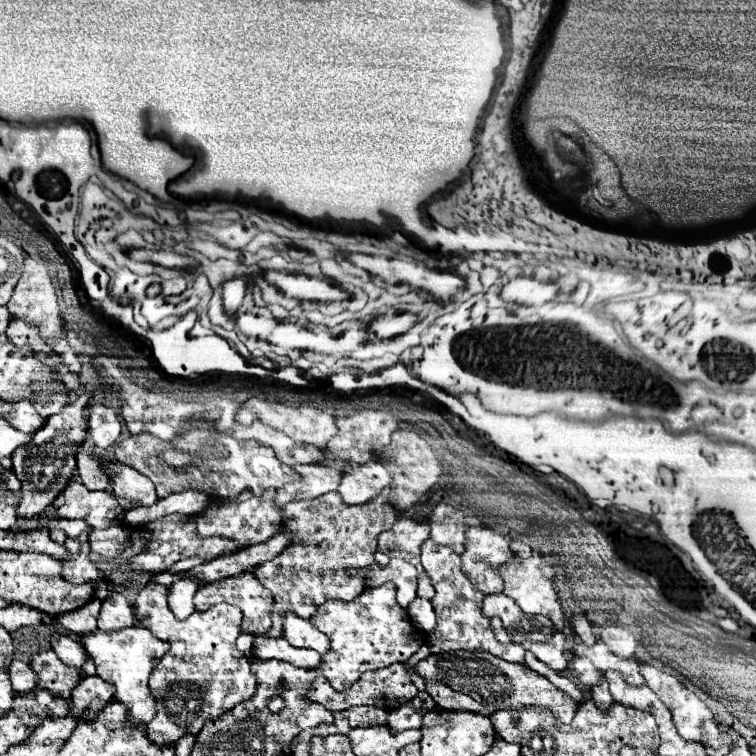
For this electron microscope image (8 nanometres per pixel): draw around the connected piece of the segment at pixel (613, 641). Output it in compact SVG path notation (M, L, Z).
M609 626L603 628L599 634L599 640L607 644L607 648L611 648L611 652L623 656L623 658L633 658L635 650L639 646L639 640L625 628L621 626Z

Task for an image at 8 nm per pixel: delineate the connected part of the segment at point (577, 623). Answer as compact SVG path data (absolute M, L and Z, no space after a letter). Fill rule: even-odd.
M575 616L575 618L573 618L573 630L575 630L575 634L581 638L581 642L587 644L587 646L593 646L593 644L597 642L591 624L589 624L583 616Z

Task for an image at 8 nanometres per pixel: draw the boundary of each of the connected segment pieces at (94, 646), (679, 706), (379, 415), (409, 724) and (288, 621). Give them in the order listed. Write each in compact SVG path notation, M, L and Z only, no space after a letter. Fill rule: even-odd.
M143 626L123 628L123 632L93 632L83 634L83 646L91 654L97 666L97 674L115 684L115 700L127 708L127 720L131 724L149 724L155 716L155 700L147 688L149 674L159 664L163 654L169 650L165 640L159 640Z
M641 664L641 674L645 676L647 686L671 710L679 736L689 742L703 742L703 722L715 720L707 704L695 692L683 686L675 676L655 666Z
M363 410L345 418L337 418L337 424L339 424L339 434L335 436L335 440L331 440L327 450L337 458L353 460L357 464L365 464L367 460L379 458L383 448L391 442L391 434L399 428L399 420L385 410Z
M419 692L413 700L401 704L399 708L393 708L387 714L387 728L391 732L403 732L407 728L421 728L421 720L427 712L429 712L427 694Z
M291 612L283 616L283 636L289 644L297 648L313 648L321 654L327 654L331 650L329 638L323 632L319 632L311 620L291 616Z

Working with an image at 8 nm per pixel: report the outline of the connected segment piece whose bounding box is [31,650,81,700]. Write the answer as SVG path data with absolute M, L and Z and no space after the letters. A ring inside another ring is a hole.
M43 650L33 656L31 668L39 674L39 688L71 700L71 690L79 684L81 674L77 668L65 666L53 650Z

